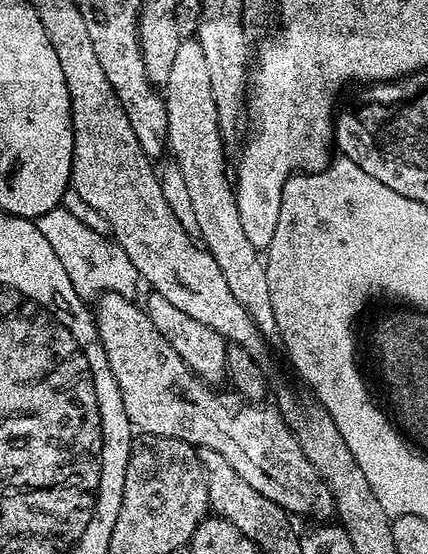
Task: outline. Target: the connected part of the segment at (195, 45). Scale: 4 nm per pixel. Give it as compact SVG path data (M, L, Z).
M195 38L181 39L174 66L170 69L170 78L162 86L166 118L168 119L168 148L171 159L181 171L186 182L187 193L190 194L194 206L195 219L198 222L199 239L203 247L218 262L226 282L230 285L230 294L242 302L246 314L258 326L265 338L279 337L280 331L274 322L274 306L270 306L270 282L266 278L266 260L259 249L256 249L246 238L246 230L242 230L242 218L238 218L238 206L233 183L230 181L230 168L224 165L226 149L224 139L220 136L218 112L214 110L214 94L210 91L210 73L202 46Z

